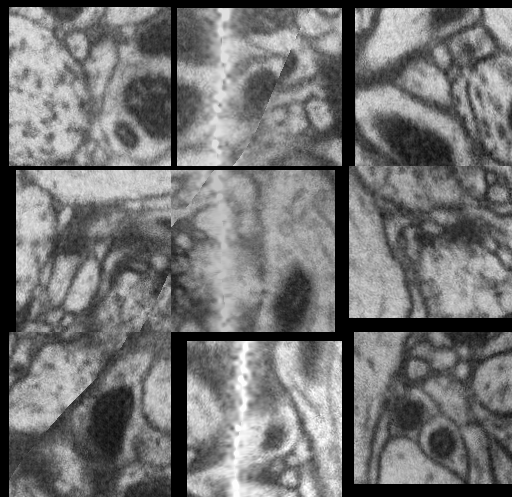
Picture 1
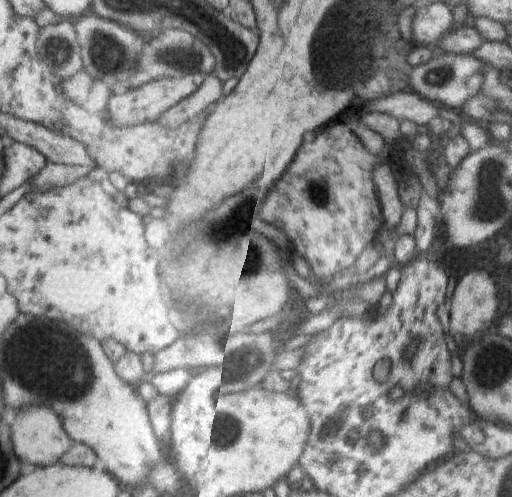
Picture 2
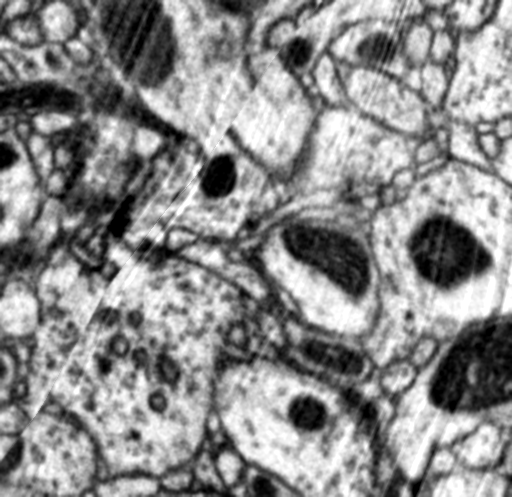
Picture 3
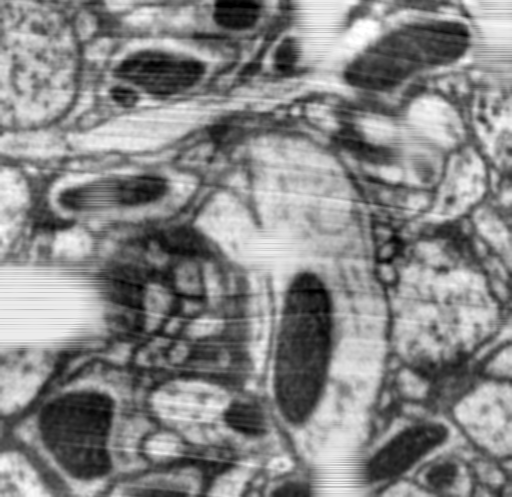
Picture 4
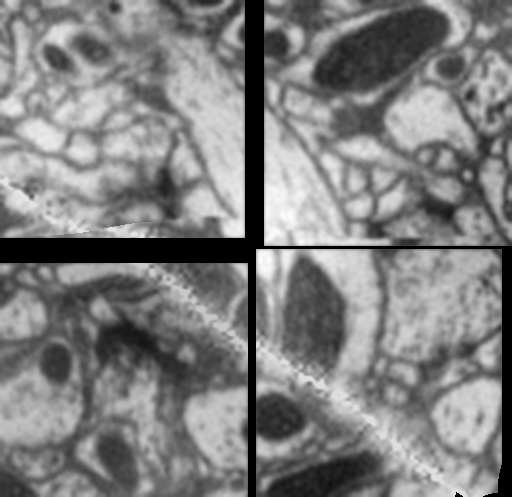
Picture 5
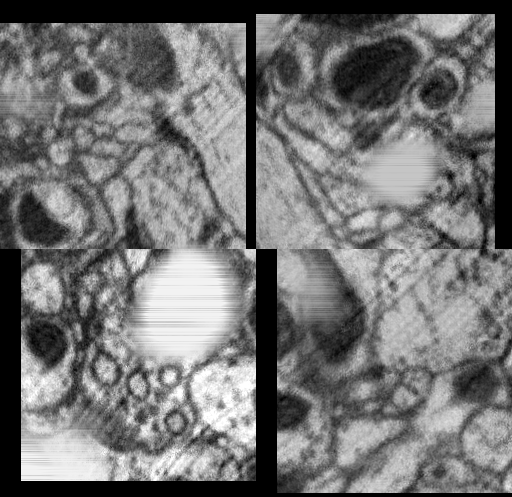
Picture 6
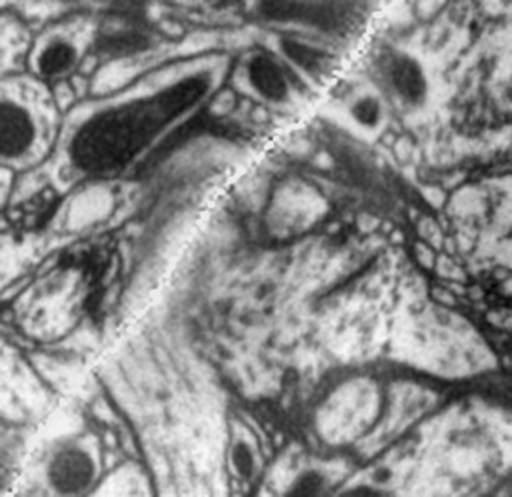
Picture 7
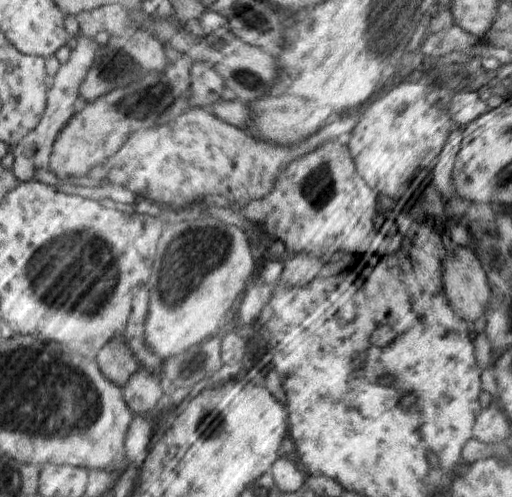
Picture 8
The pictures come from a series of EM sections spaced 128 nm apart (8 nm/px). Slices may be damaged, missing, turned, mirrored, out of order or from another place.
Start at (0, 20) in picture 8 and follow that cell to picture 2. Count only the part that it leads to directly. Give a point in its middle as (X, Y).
(24, 3)

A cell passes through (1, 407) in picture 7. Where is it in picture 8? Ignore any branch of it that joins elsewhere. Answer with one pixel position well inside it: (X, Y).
(60, 483)

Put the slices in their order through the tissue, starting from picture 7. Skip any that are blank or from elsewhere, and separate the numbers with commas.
7, 1, 4, 5, 6, 2, 3, 8

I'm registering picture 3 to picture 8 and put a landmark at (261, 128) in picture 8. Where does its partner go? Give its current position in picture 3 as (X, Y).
(279, 113)

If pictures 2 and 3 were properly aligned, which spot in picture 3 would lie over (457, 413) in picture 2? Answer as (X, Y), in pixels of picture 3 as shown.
(34, 399)

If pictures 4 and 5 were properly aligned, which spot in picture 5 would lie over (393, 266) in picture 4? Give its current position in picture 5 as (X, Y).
(400, 263)

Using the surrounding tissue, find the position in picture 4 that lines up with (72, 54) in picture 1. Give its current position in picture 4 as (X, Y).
(79, 27)

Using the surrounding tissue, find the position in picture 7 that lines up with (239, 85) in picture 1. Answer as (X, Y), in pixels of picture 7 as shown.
(272, 65)

